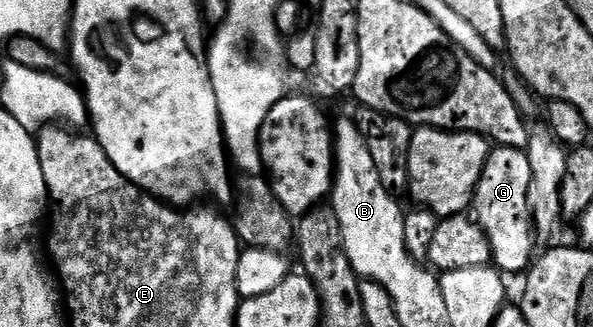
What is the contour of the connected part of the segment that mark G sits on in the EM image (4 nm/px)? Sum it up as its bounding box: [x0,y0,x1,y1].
[473,146,536,276]

